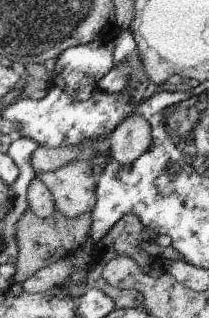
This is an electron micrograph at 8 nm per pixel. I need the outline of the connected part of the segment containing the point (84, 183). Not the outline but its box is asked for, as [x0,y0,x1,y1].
[36,161,97,219]

